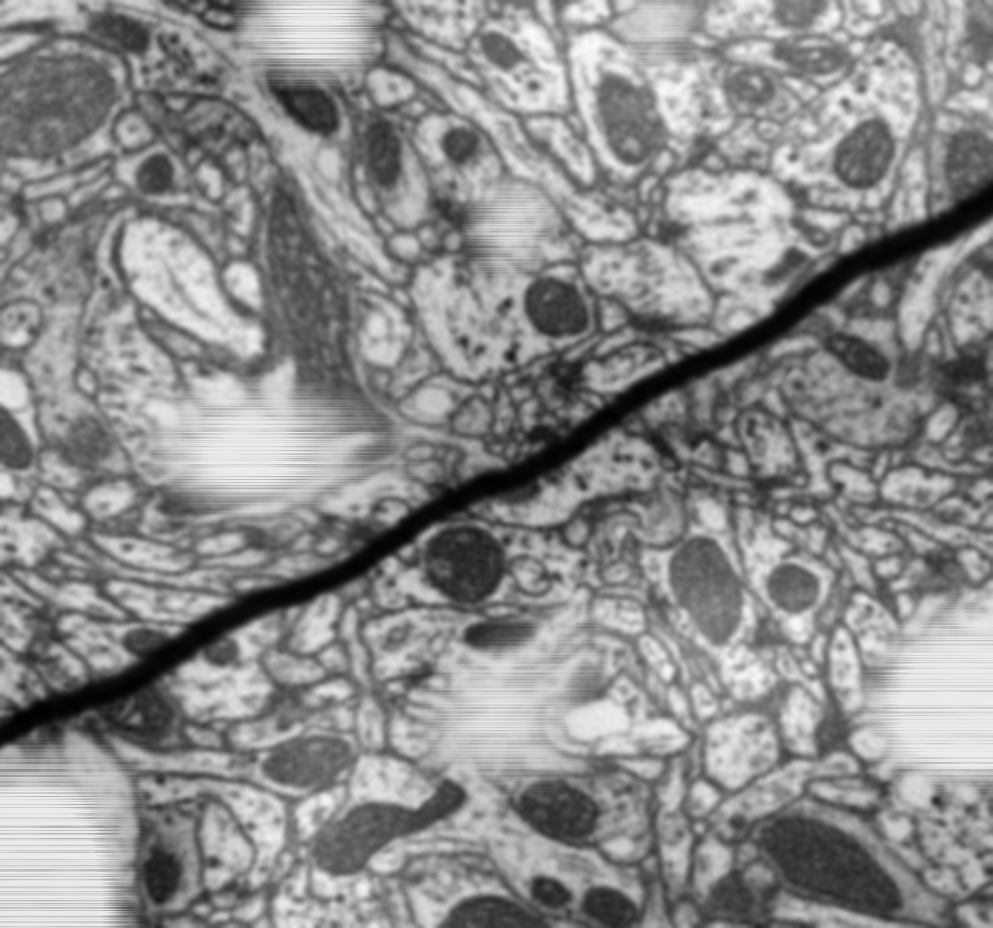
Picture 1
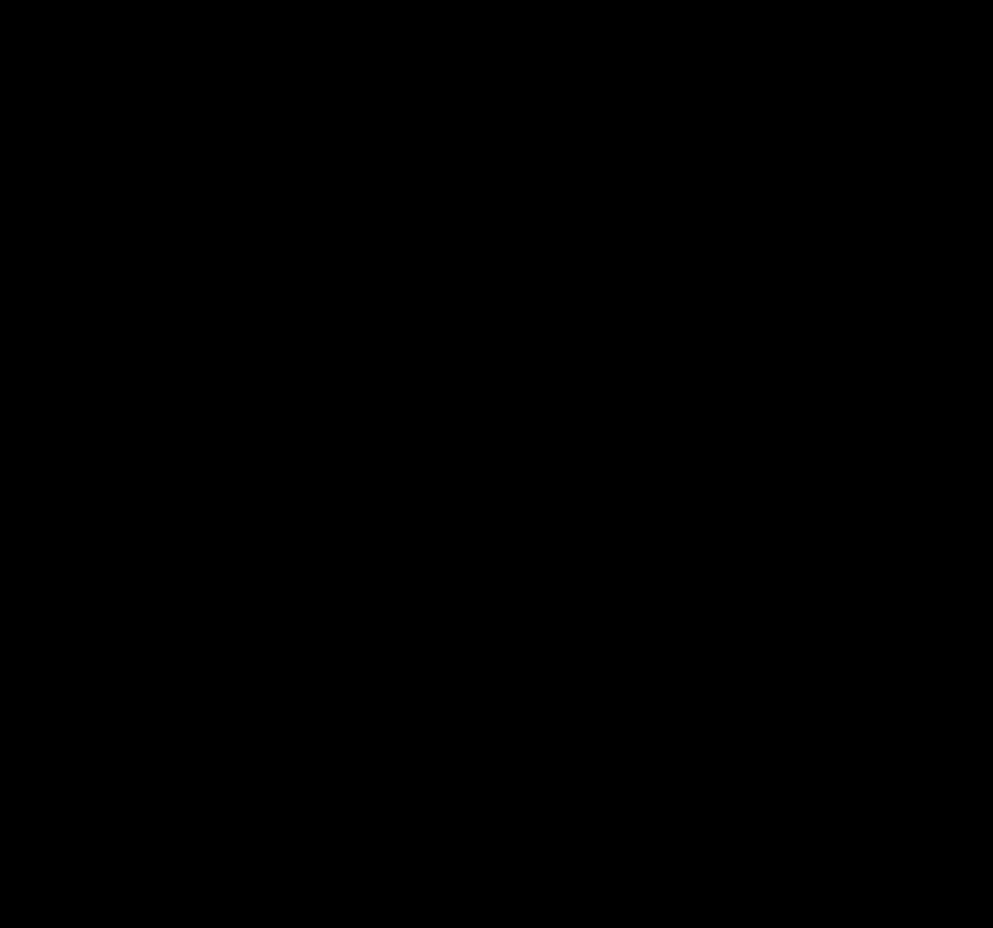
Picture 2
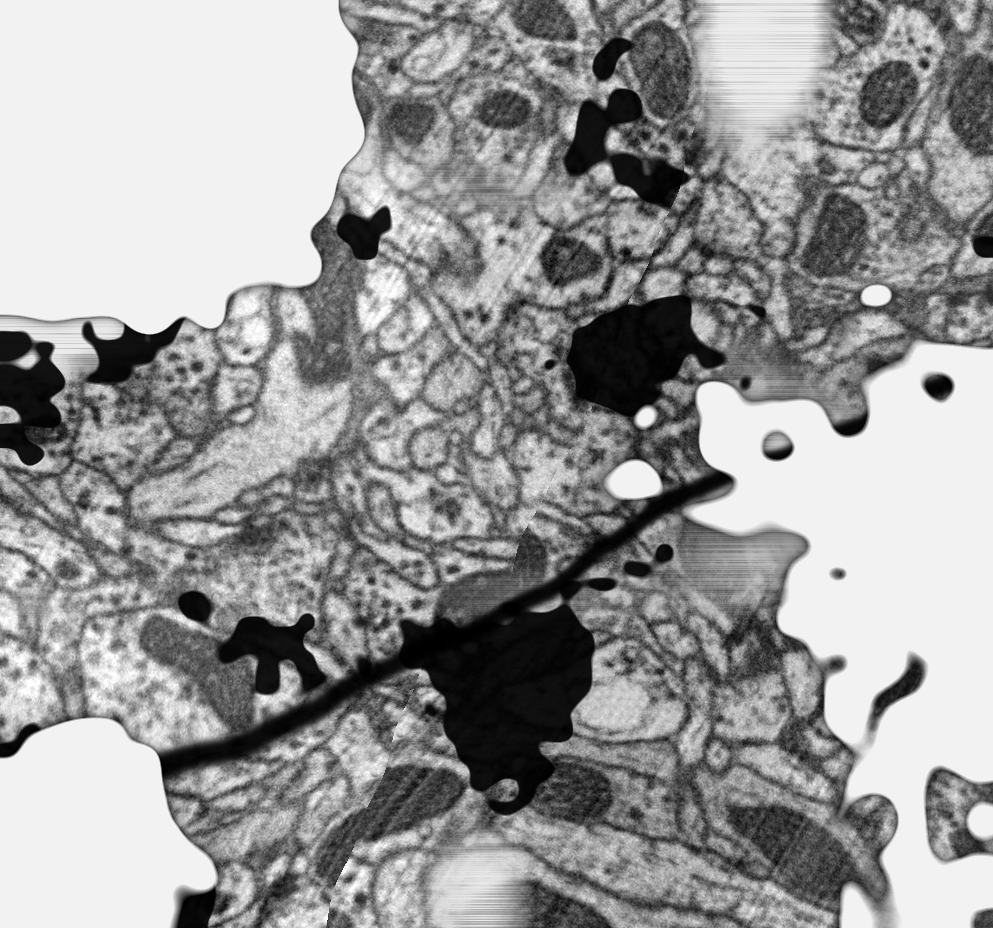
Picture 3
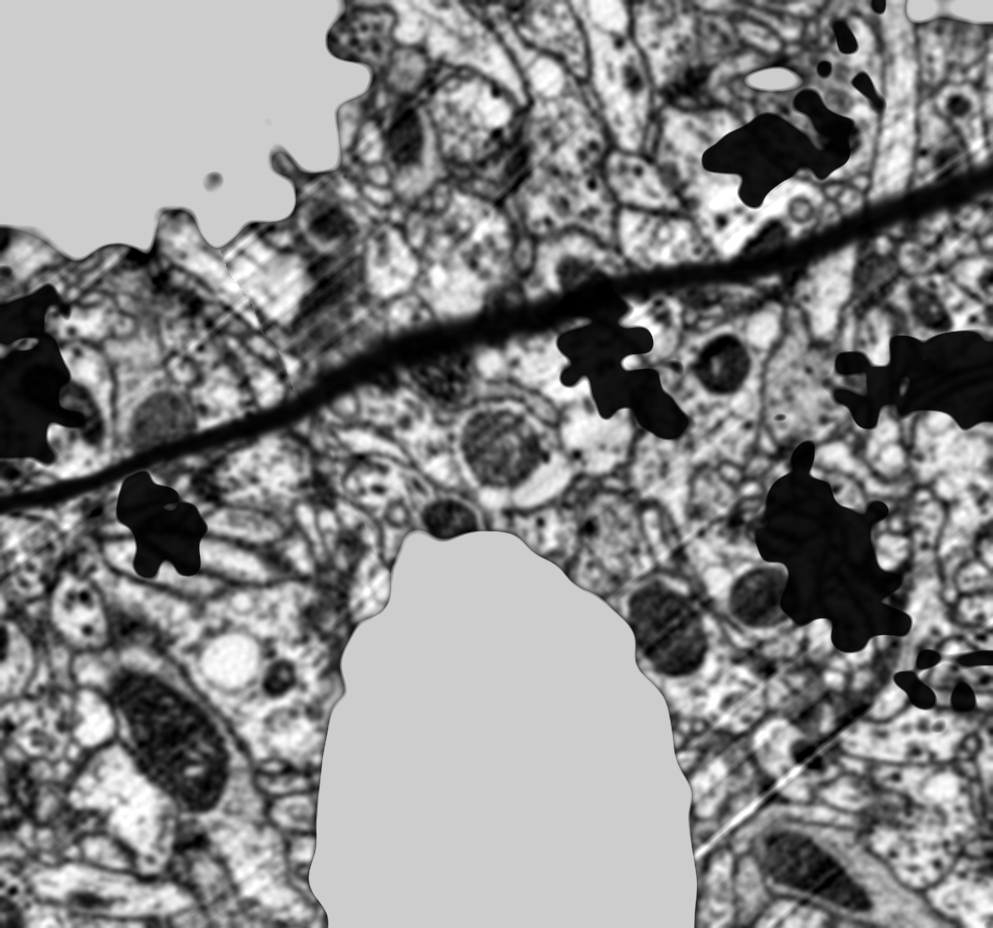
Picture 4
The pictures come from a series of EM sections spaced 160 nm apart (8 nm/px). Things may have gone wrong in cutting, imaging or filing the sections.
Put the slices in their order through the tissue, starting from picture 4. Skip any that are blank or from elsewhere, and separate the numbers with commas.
4, 1, 3

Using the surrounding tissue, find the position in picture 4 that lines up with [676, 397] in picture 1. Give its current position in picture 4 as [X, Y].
[701, 363]

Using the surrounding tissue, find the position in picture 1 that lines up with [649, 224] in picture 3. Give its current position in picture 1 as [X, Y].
[617, 258]

